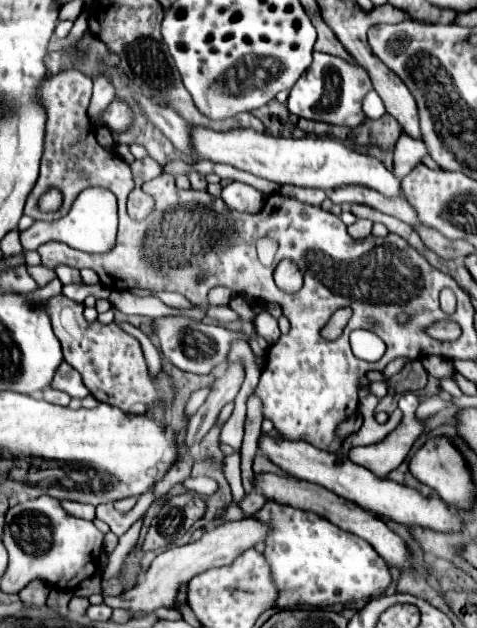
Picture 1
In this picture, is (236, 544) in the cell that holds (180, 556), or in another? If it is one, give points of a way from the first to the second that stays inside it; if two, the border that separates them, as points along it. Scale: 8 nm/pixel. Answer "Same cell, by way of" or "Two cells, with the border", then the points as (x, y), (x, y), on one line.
Same cell, by way of (208, 557)

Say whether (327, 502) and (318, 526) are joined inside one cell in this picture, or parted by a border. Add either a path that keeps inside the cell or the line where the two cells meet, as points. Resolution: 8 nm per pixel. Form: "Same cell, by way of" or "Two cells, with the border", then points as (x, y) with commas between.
Two cells, with the border (266, 500), (325, 516), (337, 527), (366, 539), (387, 564)

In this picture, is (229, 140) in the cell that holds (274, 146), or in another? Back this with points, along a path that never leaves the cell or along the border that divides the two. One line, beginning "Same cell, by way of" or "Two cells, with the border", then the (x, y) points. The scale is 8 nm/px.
Same cell, by way of (252, 142)

